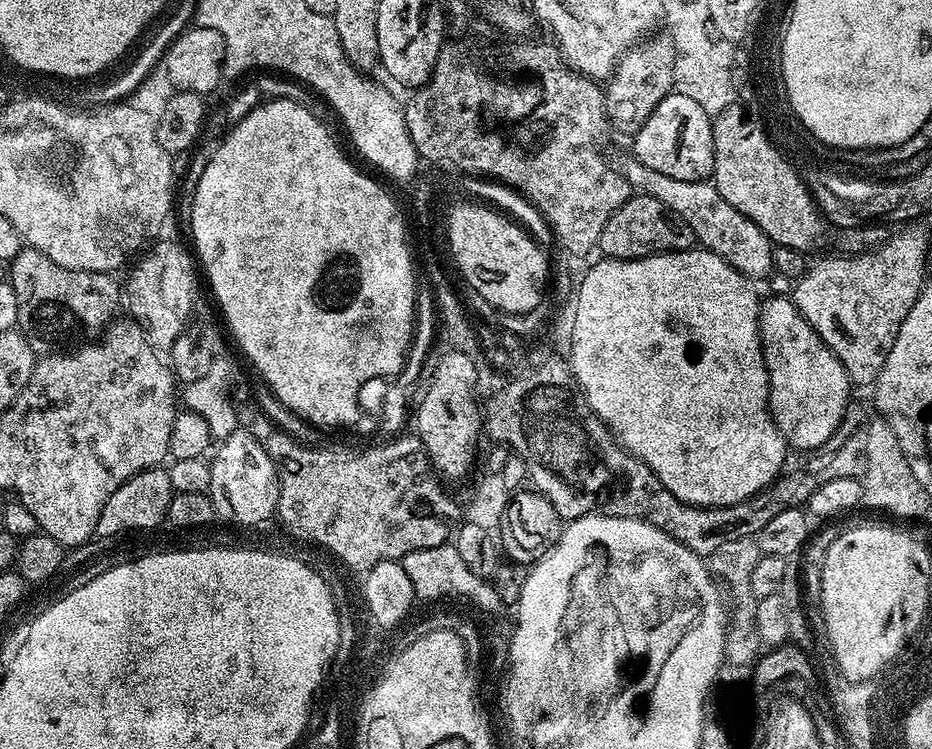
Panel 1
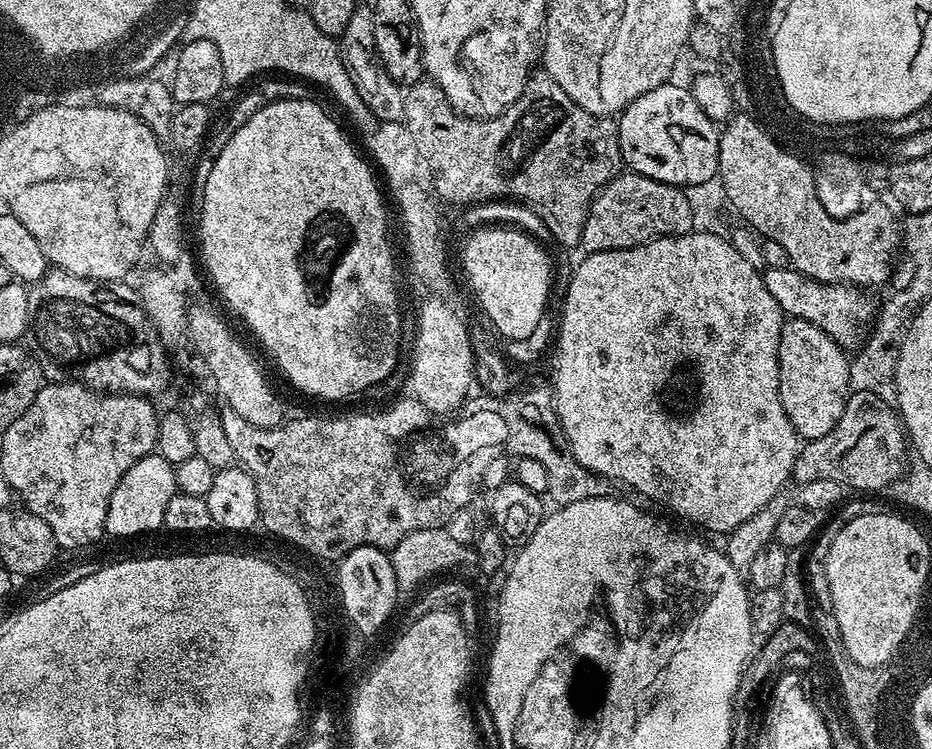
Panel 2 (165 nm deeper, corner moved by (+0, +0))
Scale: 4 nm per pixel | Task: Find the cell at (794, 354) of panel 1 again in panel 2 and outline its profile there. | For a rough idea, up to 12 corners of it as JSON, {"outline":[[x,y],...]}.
{"outline":[[785,319],[782,406],[801,441],[842,418],[849,357],[818,326]]}

